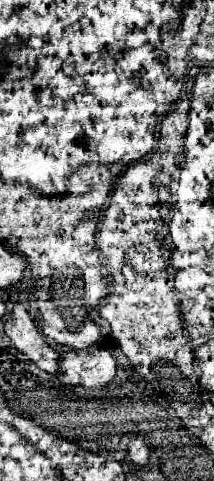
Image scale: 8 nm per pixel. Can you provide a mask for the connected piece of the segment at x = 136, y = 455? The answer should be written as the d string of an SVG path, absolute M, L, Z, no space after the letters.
M137 436L128 444L127 455L134 464L148 464L150 459L150 447L146 445L144 437Z

